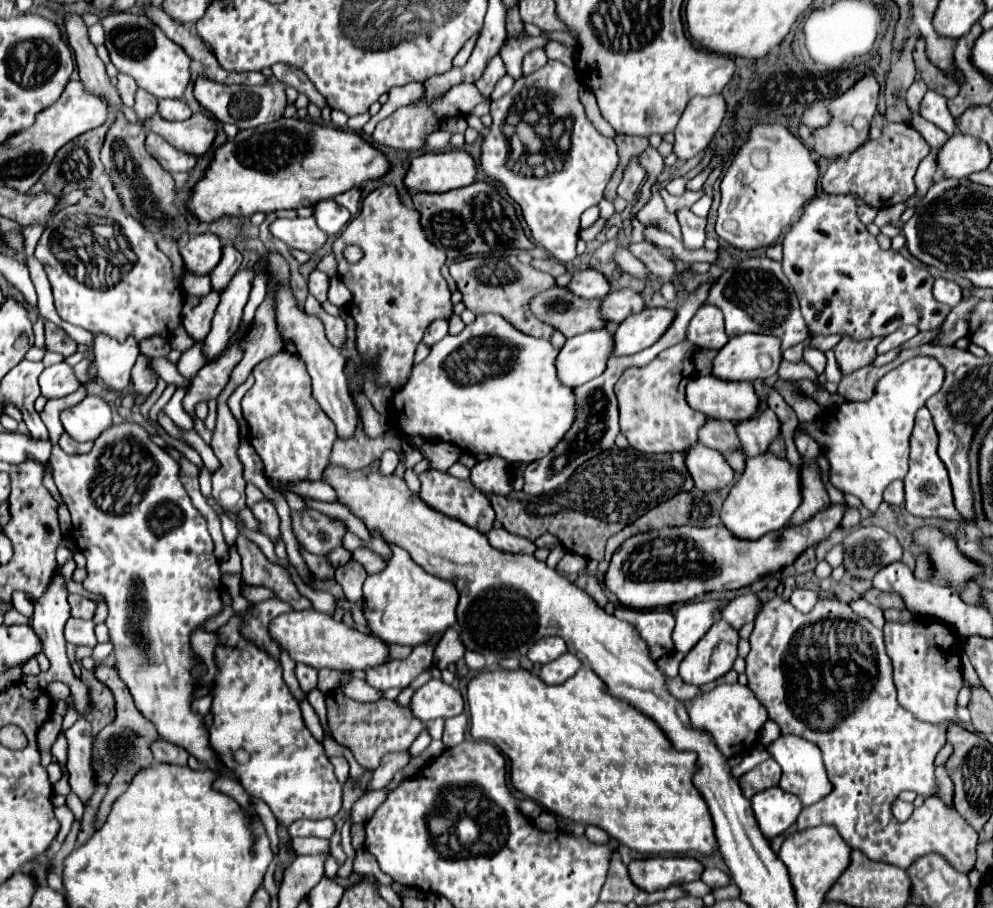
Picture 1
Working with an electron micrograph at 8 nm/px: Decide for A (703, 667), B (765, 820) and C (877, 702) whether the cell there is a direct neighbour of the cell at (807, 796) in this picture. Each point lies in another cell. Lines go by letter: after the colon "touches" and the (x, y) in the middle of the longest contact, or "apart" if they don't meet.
A: apart
B: touches (793, 795)
C: touches (822, 762)

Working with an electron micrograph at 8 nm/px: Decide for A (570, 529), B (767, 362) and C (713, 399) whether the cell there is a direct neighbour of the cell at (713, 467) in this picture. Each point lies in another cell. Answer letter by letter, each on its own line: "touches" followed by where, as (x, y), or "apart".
A: touches (687, 469)
B: apart
C: apart

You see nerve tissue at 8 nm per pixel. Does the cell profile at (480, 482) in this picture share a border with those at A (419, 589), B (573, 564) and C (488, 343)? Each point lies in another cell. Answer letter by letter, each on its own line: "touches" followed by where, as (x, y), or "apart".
A: apart
B: apart
C: touches (503, 458)

